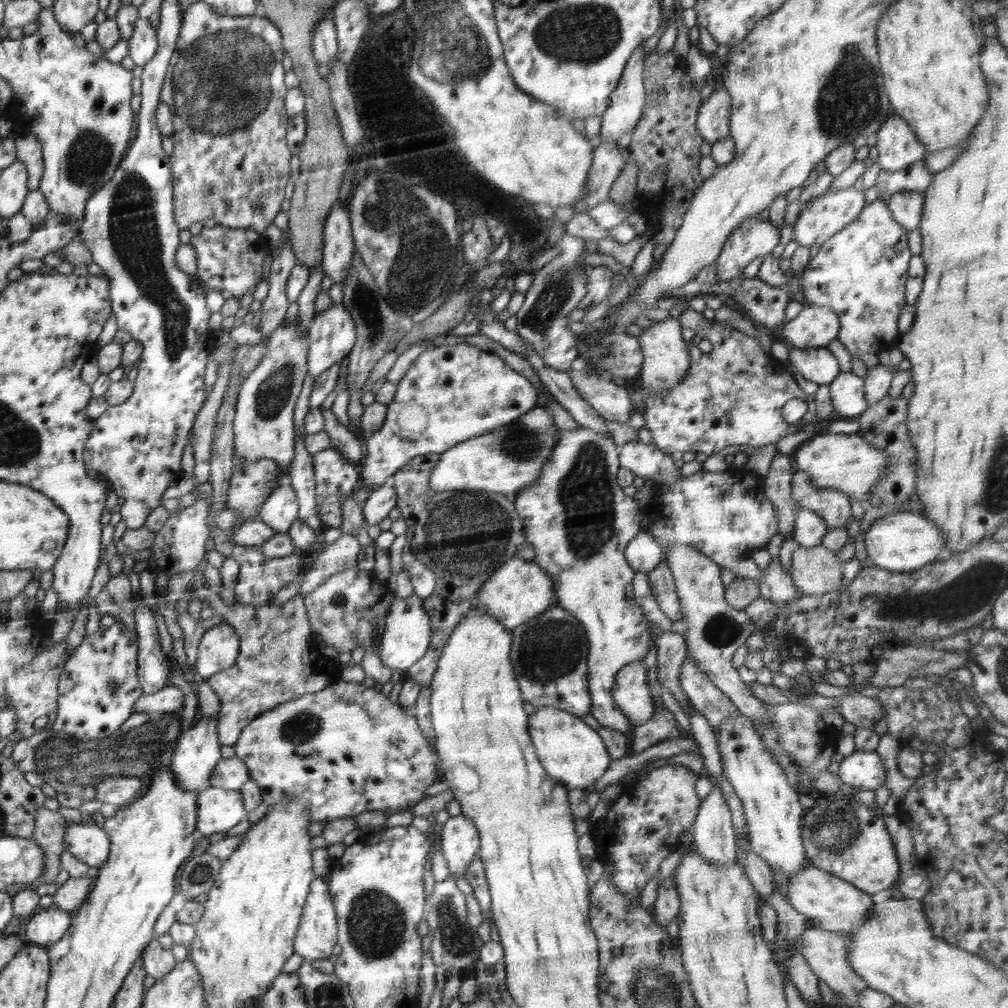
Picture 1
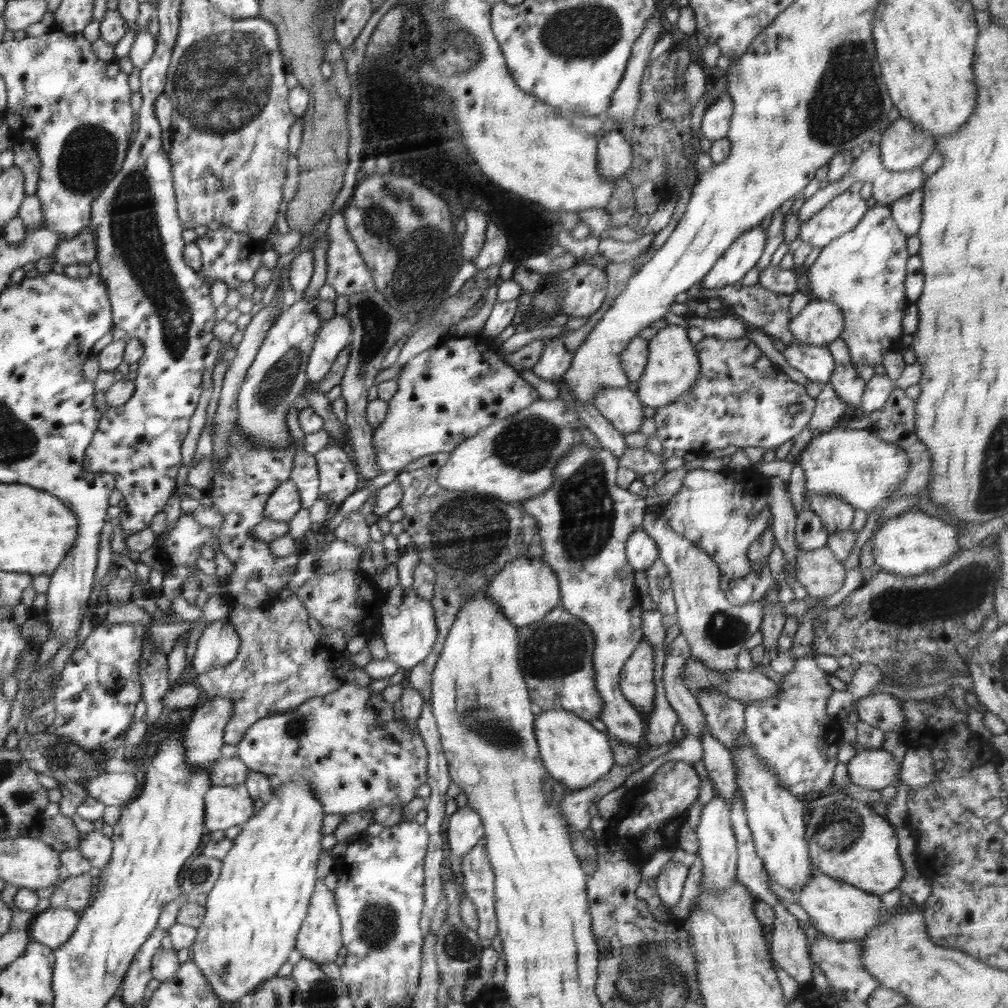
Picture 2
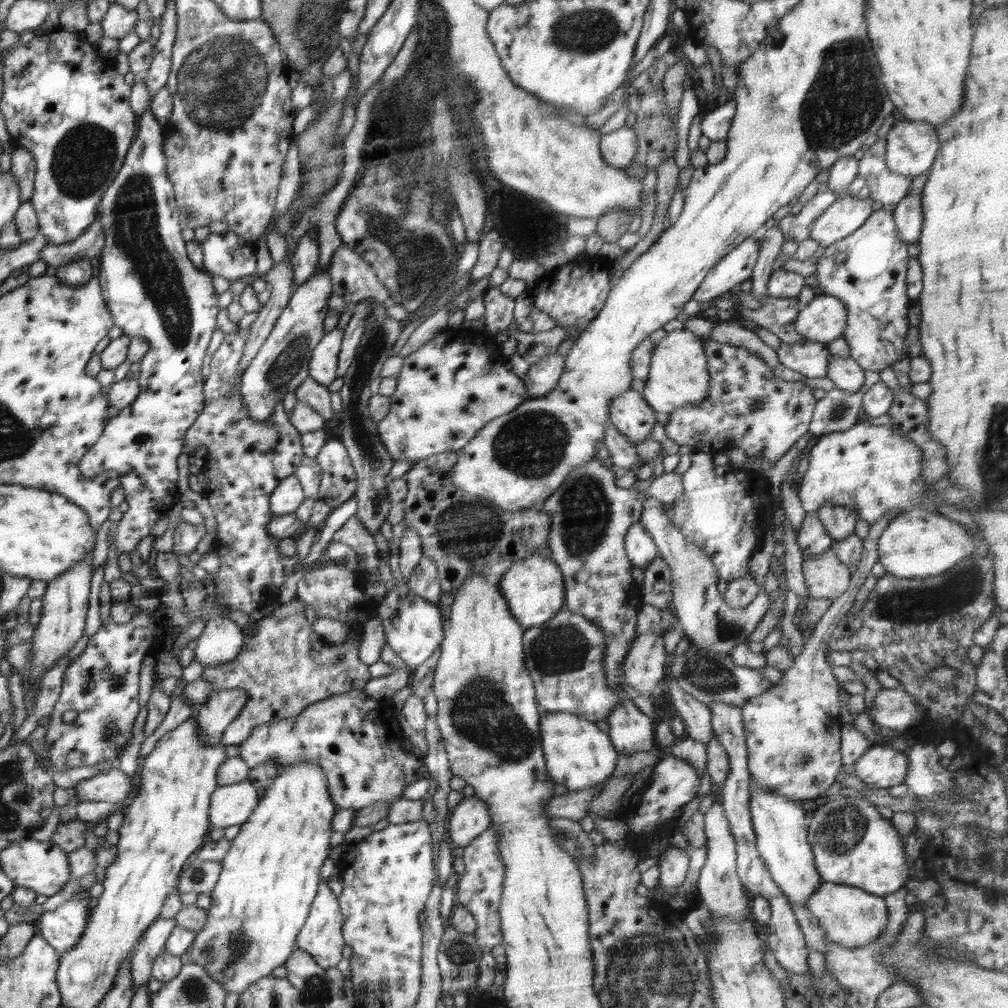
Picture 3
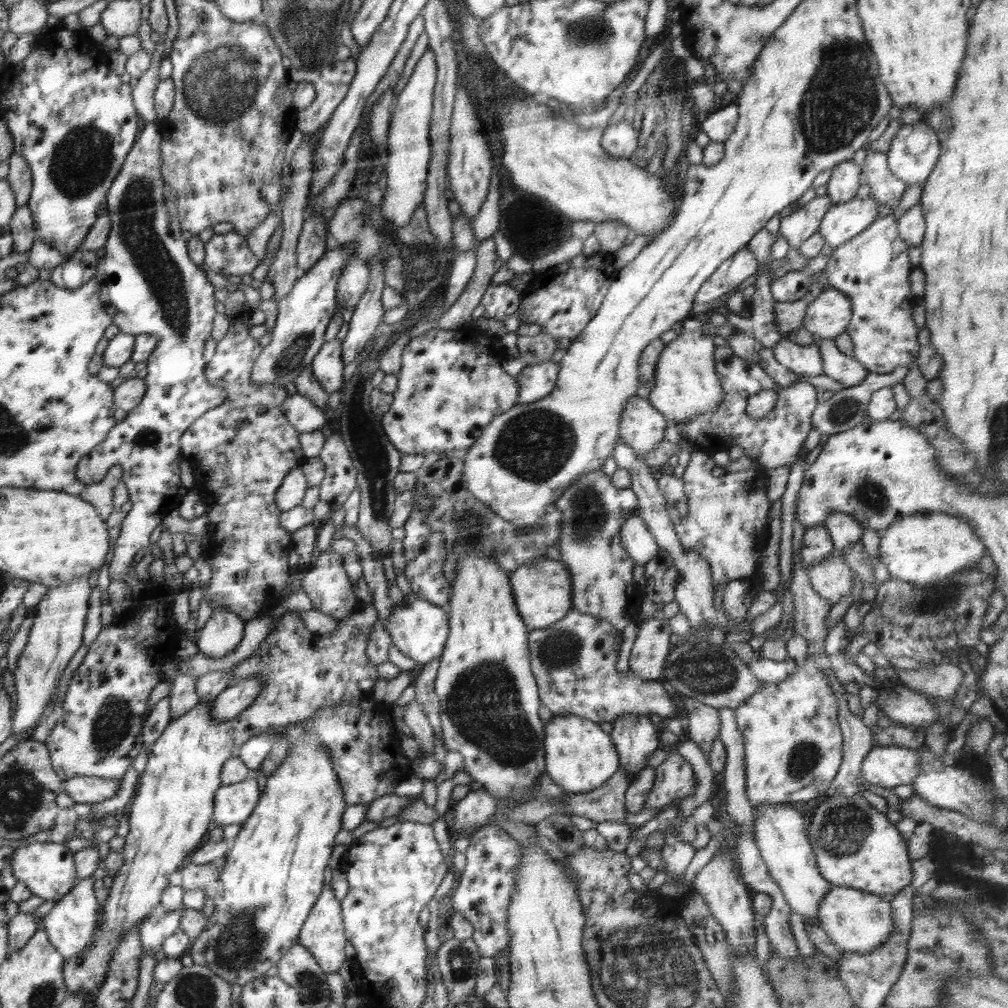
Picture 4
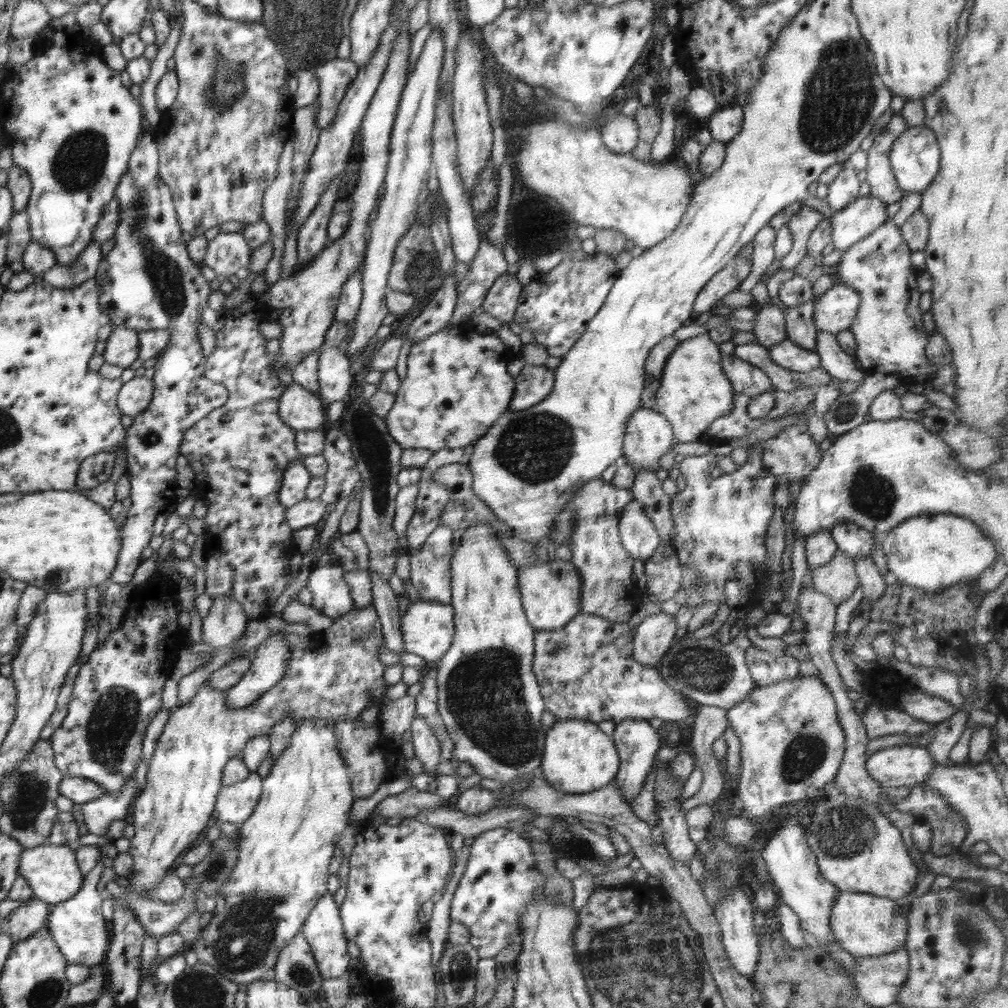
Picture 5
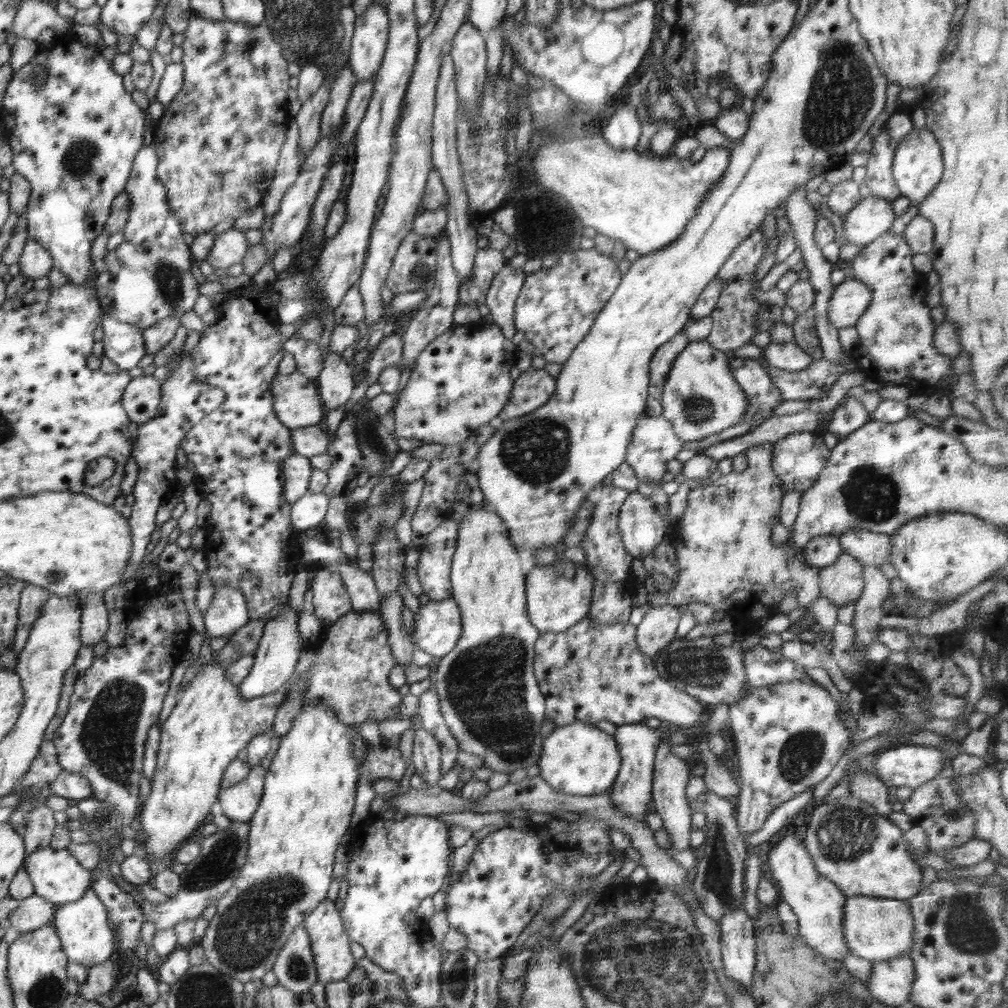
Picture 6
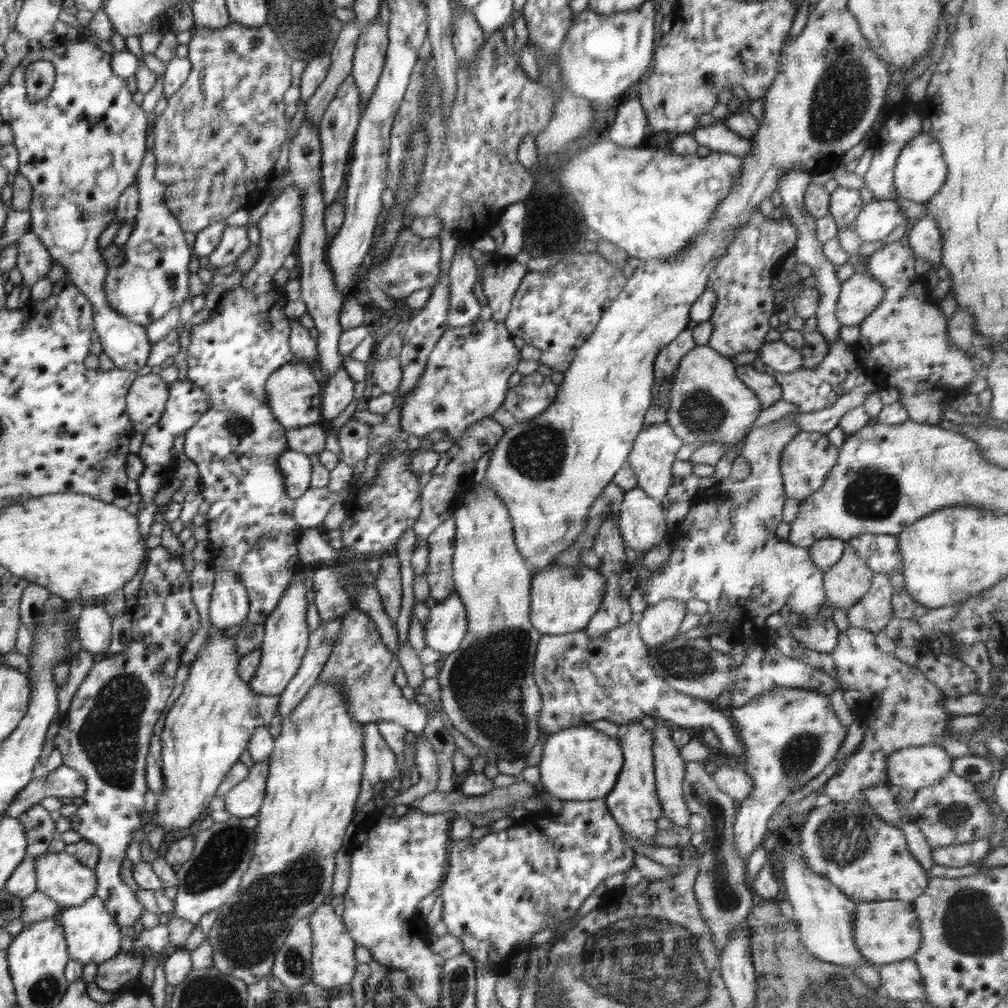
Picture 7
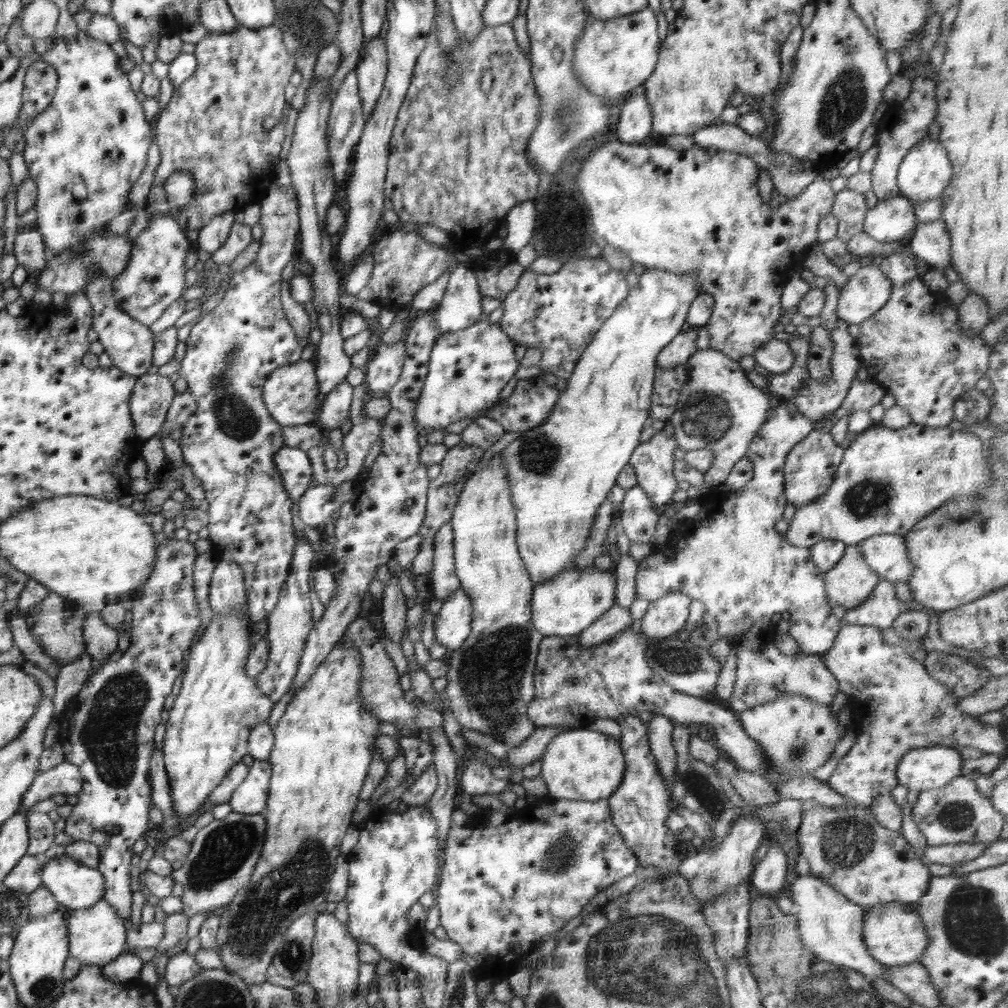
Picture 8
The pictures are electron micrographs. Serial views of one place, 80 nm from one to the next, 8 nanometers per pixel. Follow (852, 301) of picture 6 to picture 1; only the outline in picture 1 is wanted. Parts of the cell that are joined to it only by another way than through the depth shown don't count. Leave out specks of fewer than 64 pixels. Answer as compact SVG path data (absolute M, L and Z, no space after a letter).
M810 304L784 324L781 338L789 348L827 347L840 330L838 315L829 307Z

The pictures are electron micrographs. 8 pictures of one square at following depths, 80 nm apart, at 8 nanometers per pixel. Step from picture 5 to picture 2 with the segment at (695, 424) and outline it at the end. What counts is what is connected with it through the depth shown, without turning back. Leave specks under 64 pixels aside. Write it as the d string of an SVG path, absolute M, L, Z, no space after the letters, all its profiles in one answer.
M667 324L657 330L648 342L648 362L639 378L637 396L646 406L660 408L673 403L684 394L698 378L700 363L696 347L688 339L688 328L676 324Z

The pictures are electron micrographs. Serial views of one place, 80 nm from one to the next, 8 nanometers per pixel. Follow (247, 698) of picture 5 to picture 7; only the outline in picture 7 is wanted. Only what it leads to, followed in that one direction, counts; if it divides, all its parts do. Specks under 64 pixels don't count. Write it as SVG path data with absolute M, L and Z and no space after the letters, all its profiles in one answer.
M300 560L296 573L287 586L284 596L263 624L265 633L259 648L261 650L260 664L256 667L256 672L247 681L250 691L254 691L254 693L266 696L282 695L282 692L286 690L286 685L301 665L310 636L306 624L306 610L308 608L306 592L309 583L304 582L309 582L309 573L303 569L303 562Z

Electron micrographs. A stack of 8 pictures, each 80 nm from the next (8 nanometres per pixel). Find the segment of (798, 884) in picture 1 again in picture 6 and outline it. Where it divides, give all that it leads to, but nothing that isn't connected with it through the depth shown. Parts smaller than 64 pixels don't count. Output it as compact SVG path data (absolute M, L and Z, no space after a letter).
M847 896L843 908L842 932L849 952L876 962L906 955L913 945L915 921L912 922L907 900L880 897Z

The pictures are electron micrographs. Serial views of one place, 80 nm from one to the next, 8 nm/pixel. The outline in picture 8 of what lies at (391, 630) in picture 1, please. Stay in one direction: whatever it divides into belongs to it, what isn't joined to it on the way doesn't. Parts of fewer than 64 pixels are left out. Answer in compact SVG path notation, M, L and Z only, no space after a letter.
M462 590L454 591L438 611L434 625L434 642L446 646L449 653L455 651L468 638L471 631L472 605Z

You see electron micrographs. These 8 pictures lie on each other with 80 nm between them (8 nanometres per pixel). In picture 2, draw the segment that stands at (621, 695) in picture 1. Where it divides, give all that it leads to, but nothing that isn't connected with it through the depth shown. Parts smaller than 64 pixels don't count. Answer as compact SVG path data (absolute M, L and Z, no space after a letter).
M643 639L626 661L620 673L620 690L626 701L638 712L648 714L654 709L656 688L654 686L653 651L647 639Z

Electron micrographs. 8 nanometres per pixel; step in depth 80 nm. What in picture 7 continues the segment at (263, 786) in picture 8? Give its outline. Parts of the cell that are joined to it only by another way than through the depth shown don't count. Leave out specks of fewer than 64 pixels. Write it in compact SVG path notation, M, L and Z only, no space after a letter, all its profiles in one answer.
M254 763L247 777L223 796L224 808L230 815L246 818L260 810L265 797L265 786L269 773L269 763Z

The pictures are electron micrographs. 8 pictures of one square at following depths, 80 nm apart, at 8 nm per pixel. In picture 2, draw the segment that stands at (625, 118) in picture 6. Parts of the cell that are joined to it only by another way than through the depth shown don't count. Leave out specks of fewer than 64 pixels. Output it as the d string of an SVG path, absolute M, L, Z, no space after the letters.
M620 130L605 133L597 142L597 171L605 178L618 178L630 168L631 137Z

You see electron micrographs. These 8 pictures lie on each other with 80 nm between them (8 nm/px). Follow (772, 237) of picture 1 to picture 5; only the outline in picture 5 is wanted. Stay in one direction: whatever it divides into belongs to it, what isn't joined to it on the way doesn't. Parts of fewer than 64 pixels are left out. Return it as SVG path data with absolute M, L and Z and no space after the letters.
M734 258L724 265L696 297L693 304L694 314L701 314L711 310L711 307L721 298L732 295L751 272L751 261L744 258Z

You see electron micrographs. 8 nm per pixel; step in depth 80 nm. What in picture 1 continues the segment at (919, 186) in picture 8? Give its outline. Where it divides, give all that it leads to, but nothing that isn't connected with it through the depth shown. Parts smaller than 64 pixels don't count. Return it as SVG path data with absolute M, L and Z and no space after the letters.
M892 113L876 132L877 162L882 169L894 172L925 158L927 150L910 130L908 123Z

